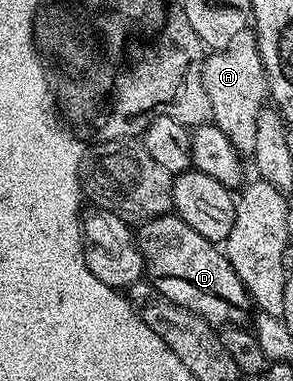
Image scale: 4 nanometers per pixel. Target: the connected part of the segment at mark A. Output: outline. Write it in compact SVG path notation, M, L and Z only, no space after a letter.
M246 28L226 44L226 48L213 50L204 59L202 88L210 96L211 121L226 134L230 144L242 156L254 152L258 112L265 109L269 101L268 77L258 52L256 31Z

